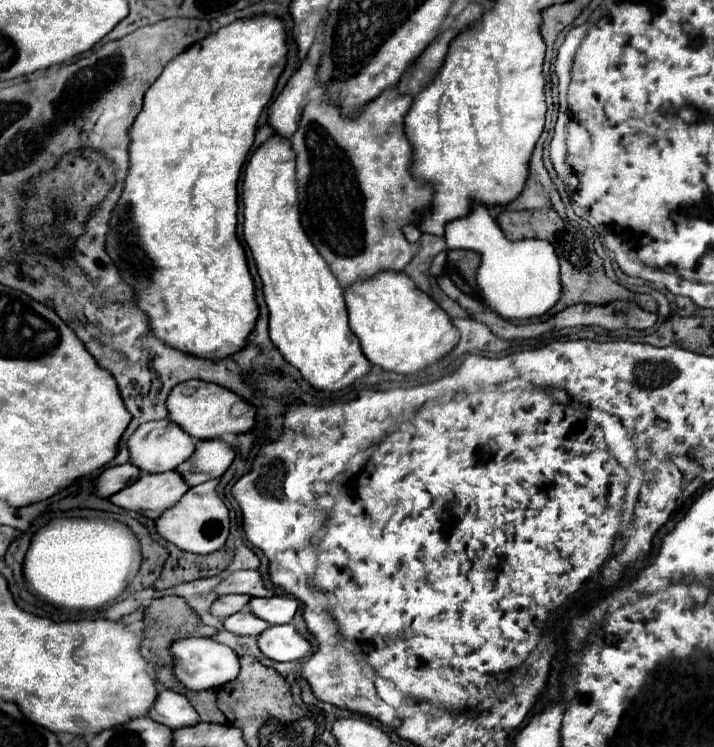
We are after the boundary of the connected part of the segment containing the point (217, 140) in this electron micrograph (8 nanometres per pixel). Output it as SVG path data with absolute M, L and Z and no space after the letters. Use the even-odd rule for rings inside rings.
M262 14L262 16L254 16L254 18L236 20L230 26L220 28L220 32L206 36L204 40L194 44L192 48L182 52L178 58L174 58L164 68L160 78L148 88L148 92L144 96L144 106L128 130L130 168L128 168L128 176L124 180L124 190L120 194L120 200L116 202L116 208L112 210L110 232L106 234L106 252L112 258L112 262L116 264L116 268L120 270L122 280L132 286L134 304L148 316L148 326L150 326L152 336L158 338L160 342L164 342L166 346L170 346L174 350L182 350L184 354L190 354L196 358L206 358L206 360L218 362L218 360L224 360L232 354L244 350L248 344L248 336L252 334L256 320L258 320L254 280L248 270L244 246L240 244L238 234L236 234L236 222L238 222L236 220L236 210L238 210L236 182L238 182L242 164L246 162L246 156L250 152L250 146L254 144L258 118L260 118L262 110L266 108L266 104L270 102L274 86L276 86L278 76L282 74L284 66L286 66L286 34L284 34L284 24L280 18Z

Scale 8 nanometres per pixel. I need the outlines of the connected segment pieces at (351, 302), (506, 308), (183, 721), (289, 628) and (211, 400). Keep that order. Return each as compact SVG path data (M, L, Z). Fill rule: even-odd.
M380 272L366 282L352 284L350 288L344 290L344 298L346 298L348 314L350 314L350 328L358 336L364 356L372 364L382 366L384 370L398 372L398 374L416 374L436 364L444 356L448 356L460 340L460 332L450 322L448 314L428 294L420 292L414 286L414 282L402 272Z
M474 206L474 210L456 222L446 226L448 248L466 248L480 254L480 266L476 270L476 290L478 300L494 314L506 320L528 320L538 318L552 310L562 296L558 256L548 244L548 240L526 238L508 240L500 226L492 220L484 206Z
M162 690L158 694L158 700L152 708L152 714L148 714L148 716L164 726L170 726L172 730L202 722L198 712L188 702L188 698L178 694L178 692L172 692L172 690Z
M292 624L270 626L258 636L258 644L262 654L276 662L294 662L310 652L310 642Z
M202 380L178 384L168 396L168 410L170 418L196 440L210 440L222 434L246 434L256 426L256 408L252 404L228 388Z

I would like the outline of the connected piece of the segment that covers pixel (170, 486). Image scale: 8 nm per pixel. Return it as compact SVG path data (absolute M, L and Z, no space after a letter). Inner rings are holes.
M176 470L162 474L142 474L140 480L116 492L110 502L158 520L164 510L174 506L188 490L190 486Z

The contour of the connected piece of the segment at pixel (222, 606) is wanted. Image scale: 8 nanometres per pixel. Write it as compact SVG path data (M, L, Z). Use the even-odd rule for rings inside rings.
M230 594L230 596L220 596L214 604L212 604L212 614L218 618L228 618L236 612L240 612L242 608L246 608L250 602L250 596L244 594Z

